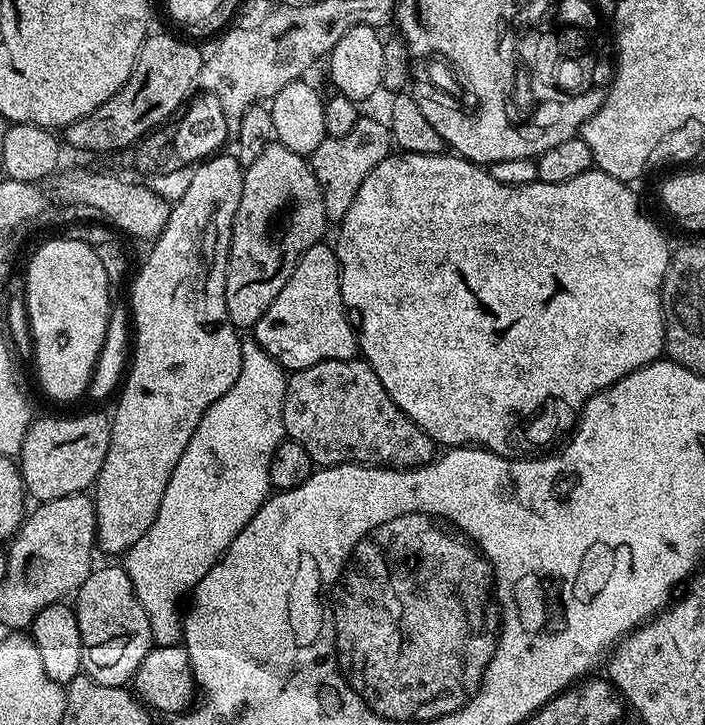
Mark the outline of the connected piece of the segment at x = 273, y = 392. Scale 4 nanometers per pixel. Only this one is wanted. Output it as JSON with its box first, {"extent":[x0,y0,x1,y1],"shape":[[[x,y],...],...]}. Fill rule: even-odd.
{"extent":[122,339,287,646],"shape":[[[245,339],[242,343],[242,370],[238,370],[238,379],[234,386],[230,386],[230,390],[226,390],[226,394],[222,394],[222,398],[208,407],[206,414],[202,414],[202,422],[198,422],[190,442],[186,442],[186,450],[182,450],[182,458],[178,458],[178,466],[174,466],[174,474],[170,474],[170,482],[166,482],[166,494],[162,494],[162,506],[158,506],[158,514],[150,530],[146,530],[146,534],[142,534],[142,538],[138,538],[138,542],[134,542],[134,546],[123,553],[122,567],[134,586],[138,602],[142,602],[146,610],[152,639],[159,646],[174,646],[183,641],[182,605],[186,597],[220,561],[230,542],[238,538],[246,522],[258,514],[273,491],[270,462],[274,450],[286,438],[282,402],[287,385],[286,369],[270,358],[270,354],[266,354],[266,350],[262,350],[255,339]]]}

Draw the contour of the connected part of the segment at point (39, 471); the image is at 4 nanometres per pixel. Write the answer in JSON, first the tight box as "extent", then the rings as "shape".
{"extent":[18,412,111,502],"shape":[[[88,412],[85,416],[44,416],[41,420],[40,417],[33,419],[18,453],[18,467],[24,480],[25,493],[31,499],[33,496],[36,502],[66,498],[79,492],[87,493],[102,470],[111,433],[109,417],[100,412]]]}

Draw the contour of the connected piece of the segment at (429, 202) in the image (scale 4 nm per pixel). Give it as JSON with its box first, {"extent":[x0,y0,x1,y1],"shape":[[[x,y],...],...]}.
{"extent":[334,151,670,460],"shape":[[[397,151],[388,155],[370,174],[366,174],[366,182],[358,186],[358,194],[354,194],[354,202],[350,202],[350,210],[340,221],[334,239],[336,257],[340,263],[340,285],[342,286],[342,298],[344,306],[349,310],[354,310],[360,315],[358,320],[358,348],[363,359],[368,361],[368,365],[378,374],[378,382],[386,386],[386,394],[398,406],[398,410],[406,413],[412,421],[423,430],[430,439],[440,446],[475,446],[485,448],[499,456],[505,456],[511,460],[521,458],[532,458],[543,453],[560,435],[571,433],[575,429],[576,422],[580,418],[580,412],[584,409],[584,403],[596,392],[601,392],[604,388],[609,388],[614,382],[618,382],[626,374],[638,370],[647,364],[653,364],[655,360],[661,359],[664,352],[664,306],[660,303],[660,291],[664,285],[664,275],[668,272],[668,261],[670,259],[670,247],[668,240],[660,233],[660,228],[640,209],[640,204],[636,201],[636,196],[631,192],[629,185],[623,180],[614,178],[610,174],[593,170],[586,174],[578,174],[578,178],[570,178],[570,182],[558,182],[557,184],[527,184],[526,186],[510,186],[509,184],[499,184],[491,171],[487,167],[474,164],[457,154],[414,154],[413,152]]]}

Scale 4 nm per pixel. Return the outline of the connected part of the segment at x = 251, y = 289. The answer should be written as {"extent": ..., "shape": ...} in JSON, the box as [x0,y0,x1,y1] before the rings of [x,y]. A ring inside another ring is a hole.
{"extent":[226,143,330,330],"shape":[[[269,143],[256,162],[245,167],[240,185],[240,201],[232,223],[232,241],[228,251],[228,269],[226,270],[226,314],[237,330],[255,329],[258,318],[270,310],[270,302],[278,298],[282,286],[294,274],[300,256],[310,250],[310,246],[325,239],[324,231],[330,227],[326,206],[318,178],[311,163],[285,144]]]}

